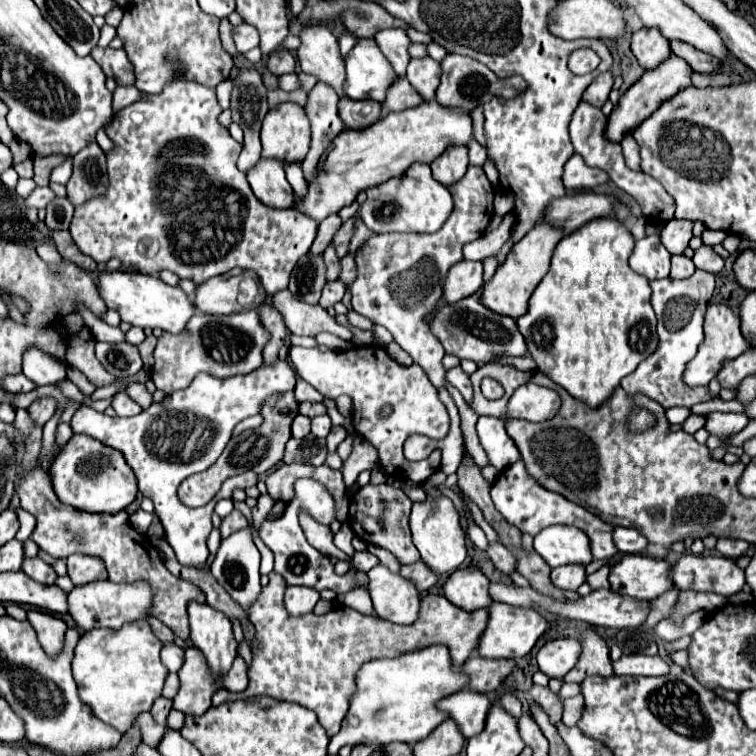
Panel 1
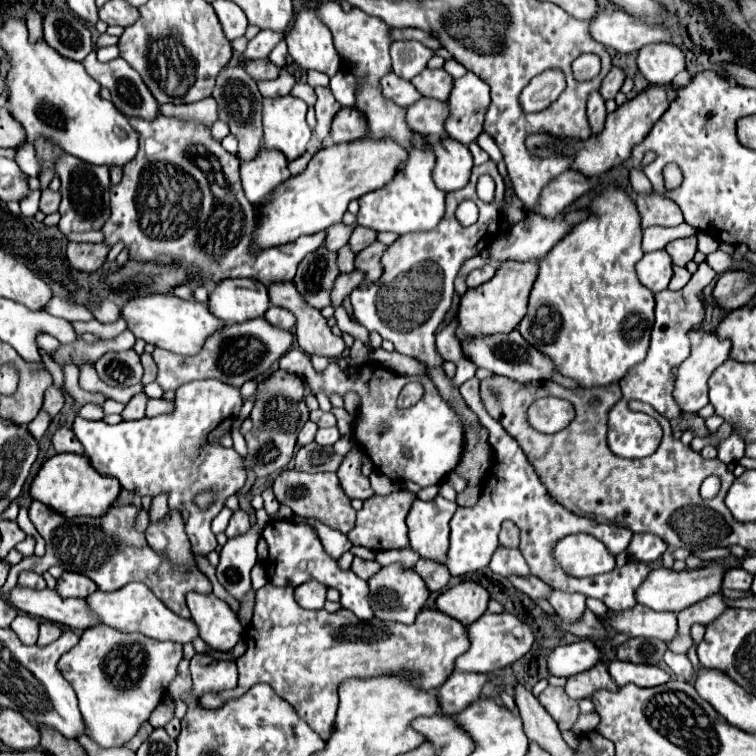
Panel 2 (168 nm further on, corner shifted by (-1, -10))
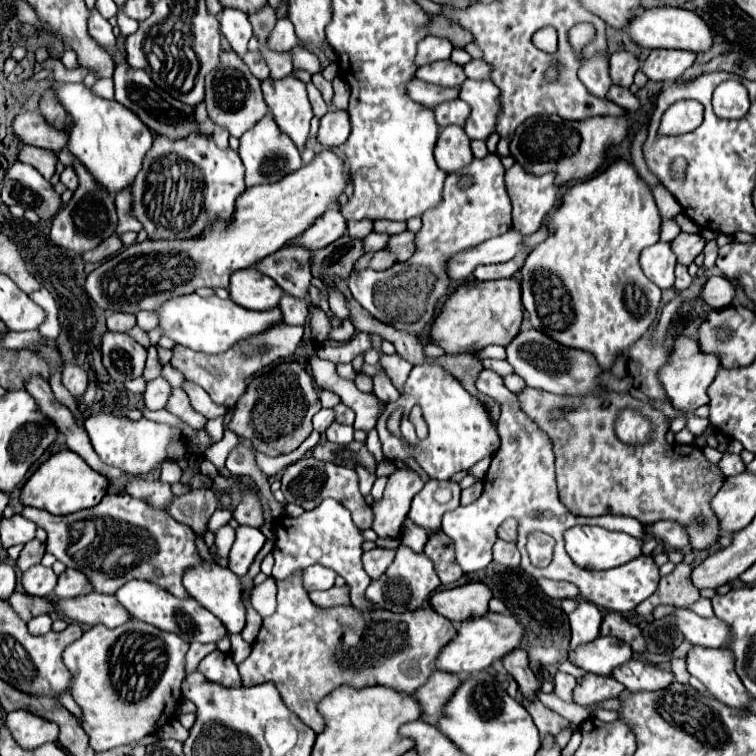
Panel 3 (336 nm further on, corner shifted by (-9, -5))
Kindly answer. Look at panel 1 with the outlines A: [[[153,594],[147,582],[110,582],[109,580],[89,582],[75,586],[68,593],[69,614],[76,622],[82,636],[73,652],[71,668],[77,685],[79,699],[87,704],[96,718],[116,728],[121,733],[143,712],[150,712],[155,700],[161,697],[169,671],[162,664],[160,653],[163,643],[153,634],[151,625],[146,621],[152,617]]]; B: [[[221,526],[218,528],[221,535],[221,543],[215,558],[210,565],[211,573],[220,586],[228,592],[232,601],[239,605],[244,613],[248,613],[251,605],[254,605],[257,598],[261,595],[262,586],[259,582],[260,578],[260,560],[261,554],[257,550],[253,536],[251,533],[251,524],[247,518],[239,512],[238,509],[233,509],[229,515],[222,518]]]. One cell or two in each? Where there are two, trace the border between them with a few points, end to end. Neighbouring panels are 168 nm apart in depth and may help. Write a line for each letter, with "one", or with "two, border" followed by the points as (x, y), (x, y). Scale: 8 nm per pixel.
A: two, border (145, 620), (129, 621), (118, 629), (95, 627), (81, 632)
B: two, border (249, 524), (235, 531), (221, 539)

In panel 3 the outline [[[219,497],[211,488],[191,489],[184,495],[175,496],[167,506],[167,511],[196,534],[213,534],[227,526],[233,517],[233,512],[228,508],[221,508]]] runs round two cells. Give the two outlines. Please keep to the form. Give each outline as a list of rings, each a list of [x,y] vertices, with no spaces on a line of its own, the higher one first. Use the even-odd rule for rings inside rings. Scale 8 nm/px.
[[[191,489],[188,493],[175,496],[167,506],[167,511],[178,522],[192,528],[196,534],[207,532],[207,525],[216,509],[221,508],[219,495],[213,489]]]
[[[228,508],[216,509],[215,513],[212,514],[212,518],[208,522],[207,532],[209,534],[213,534],[215,533],[215,531],[218,531],[218,529],[222,528],[223,526],[227,526],[232,517],[233,517],[233,512],[228,510]]]

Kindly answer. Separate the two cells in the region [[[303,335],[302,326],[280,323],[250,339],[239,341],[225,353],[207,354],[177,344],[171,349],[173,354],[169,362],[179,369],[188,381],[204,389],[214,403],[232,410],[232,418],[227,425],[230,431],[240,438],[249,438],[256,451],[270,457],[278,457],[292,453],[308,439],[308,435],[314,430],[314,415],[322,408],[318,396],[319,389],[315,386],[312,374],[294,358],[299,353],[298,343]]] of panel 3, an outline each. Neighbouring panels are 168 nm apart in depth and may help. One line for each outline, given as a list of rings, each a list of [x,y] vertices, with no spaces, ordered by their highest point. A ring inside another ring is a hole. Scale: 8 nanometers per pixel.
[[[280,323],[269,327],[268,331],[250,337],[250,339],[239,341],[225,353],[207,354],[177,344],[171,349],[173,354],[169,362],[179,369],[188,381],[204,389],[214,403],[232,410],[240,396],[245,393],[247,382],[251,376],[255,376],[263,369],[283,362],[283,360],[294,359],[298,355],[298,343],[302,340],[303,335],[304,328],[302,326]]]
[[[297,359],[283,360],[267,369],[263,369],[255,376],[251,376],[247,382],[246,391],[236,402],[232,409],[232,418],[228,422],[228,429],[240,438],[249,438],[252,447],[264,455],[278,457],[292,453],[300,447],[300,444],[308,439],[308,435],[314,430],[313,418],[322,408],[313,376],[306,370],[306,366],[299,364]]]

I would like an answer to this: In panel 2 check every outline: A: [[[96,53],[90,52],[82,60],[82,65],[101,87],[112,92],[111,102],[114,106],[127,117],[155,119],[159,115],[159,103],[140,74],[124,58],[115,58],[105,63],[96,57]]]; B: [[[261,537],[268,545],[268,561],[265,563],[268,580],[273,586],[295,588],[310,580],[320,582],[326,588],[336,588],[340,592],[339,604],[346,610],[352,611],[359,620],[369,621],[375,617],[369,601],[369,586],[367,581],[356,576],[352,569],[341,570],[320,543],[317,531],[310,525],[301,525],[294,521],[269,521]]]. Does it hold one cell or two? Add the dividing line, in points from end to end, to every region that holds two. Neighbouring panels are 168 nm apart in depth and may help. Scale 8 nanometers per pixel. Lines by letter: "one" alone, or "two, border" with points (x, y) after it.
A: one
B: one

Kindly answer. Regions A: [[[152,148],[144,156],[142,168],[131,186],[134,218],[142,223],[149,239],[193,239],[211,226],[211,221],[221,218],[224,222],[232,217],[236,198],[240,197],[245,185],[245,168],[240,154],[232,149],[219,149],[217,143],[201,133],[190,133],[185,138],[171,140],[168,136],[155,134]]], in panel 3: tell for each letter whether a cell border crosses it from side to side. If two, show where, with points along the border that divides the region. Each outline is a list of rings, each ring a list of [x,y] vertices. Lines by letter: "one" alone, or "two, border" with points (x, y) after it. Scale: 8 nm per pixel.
A: one

